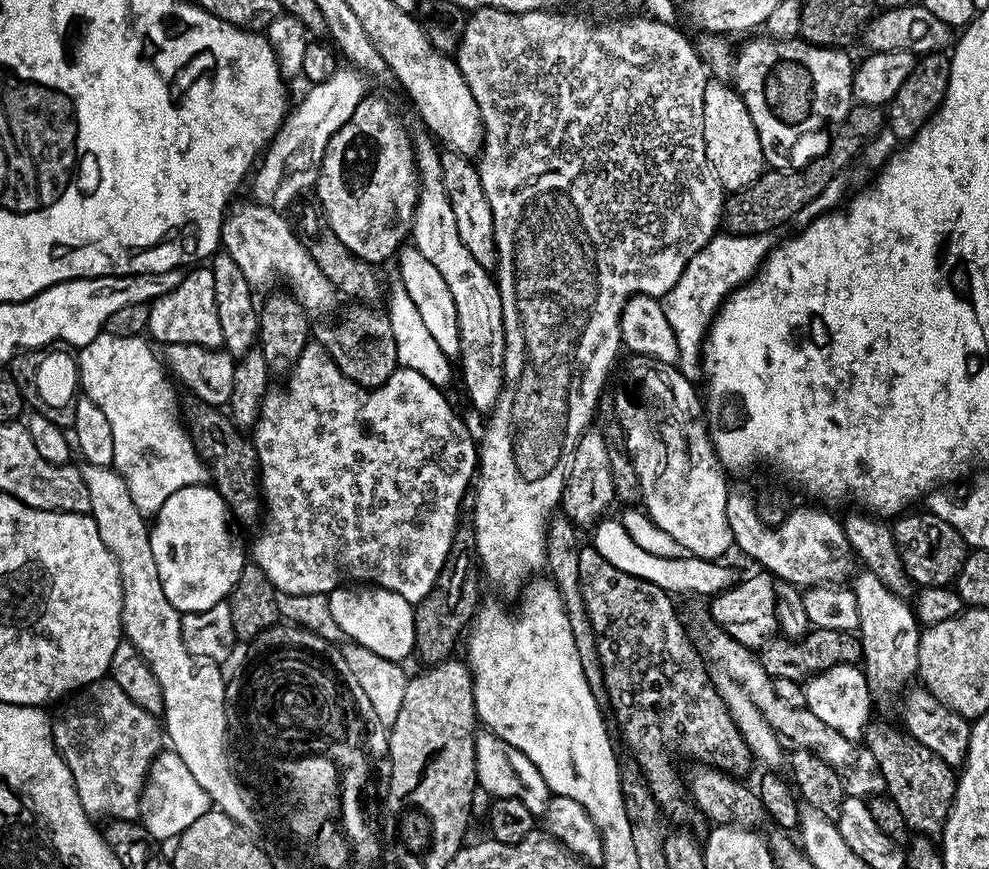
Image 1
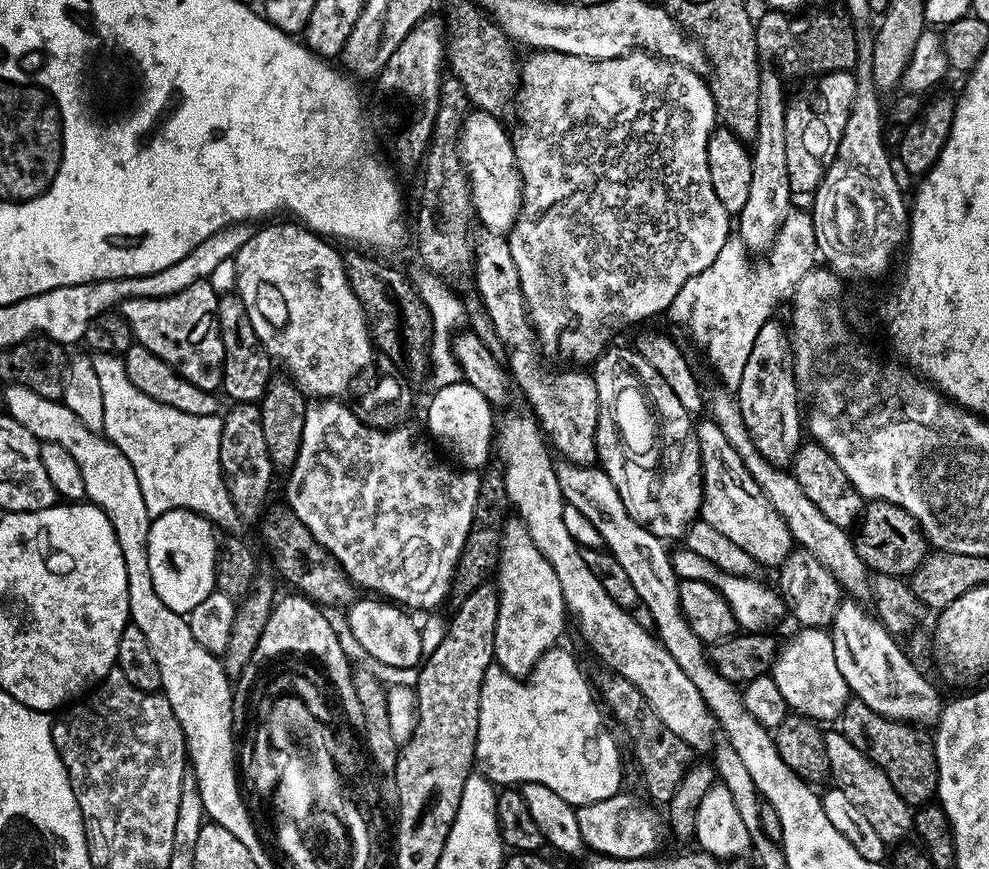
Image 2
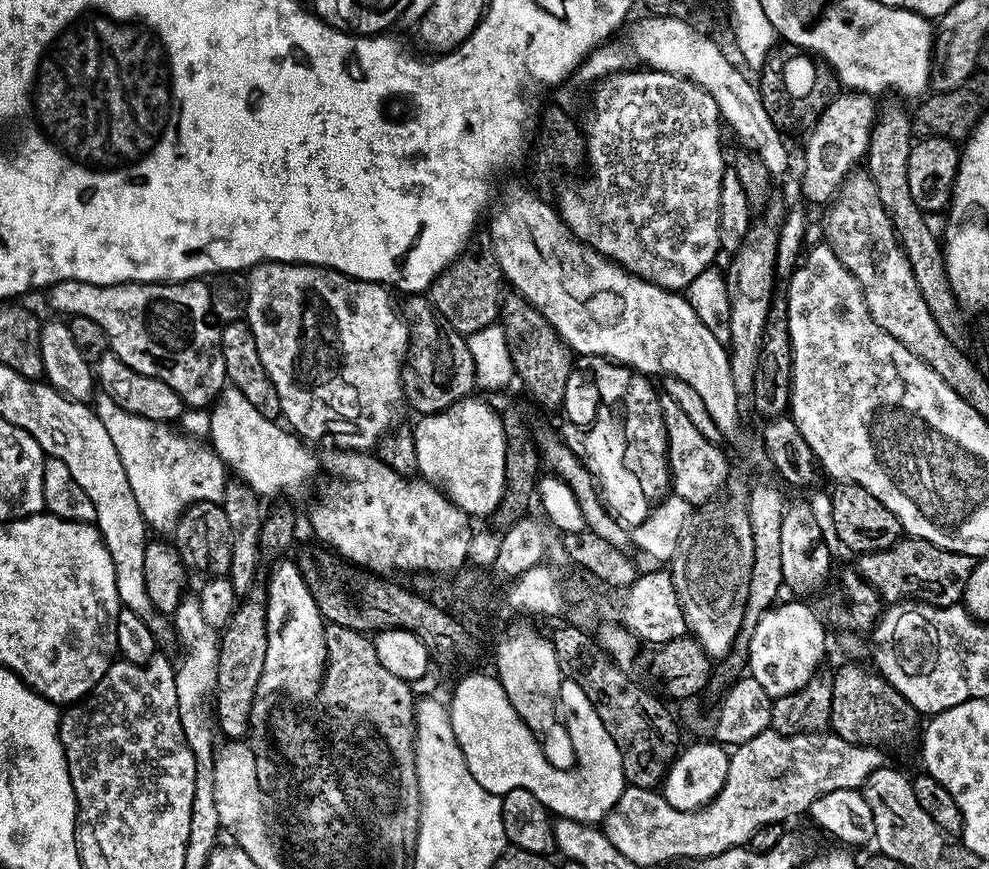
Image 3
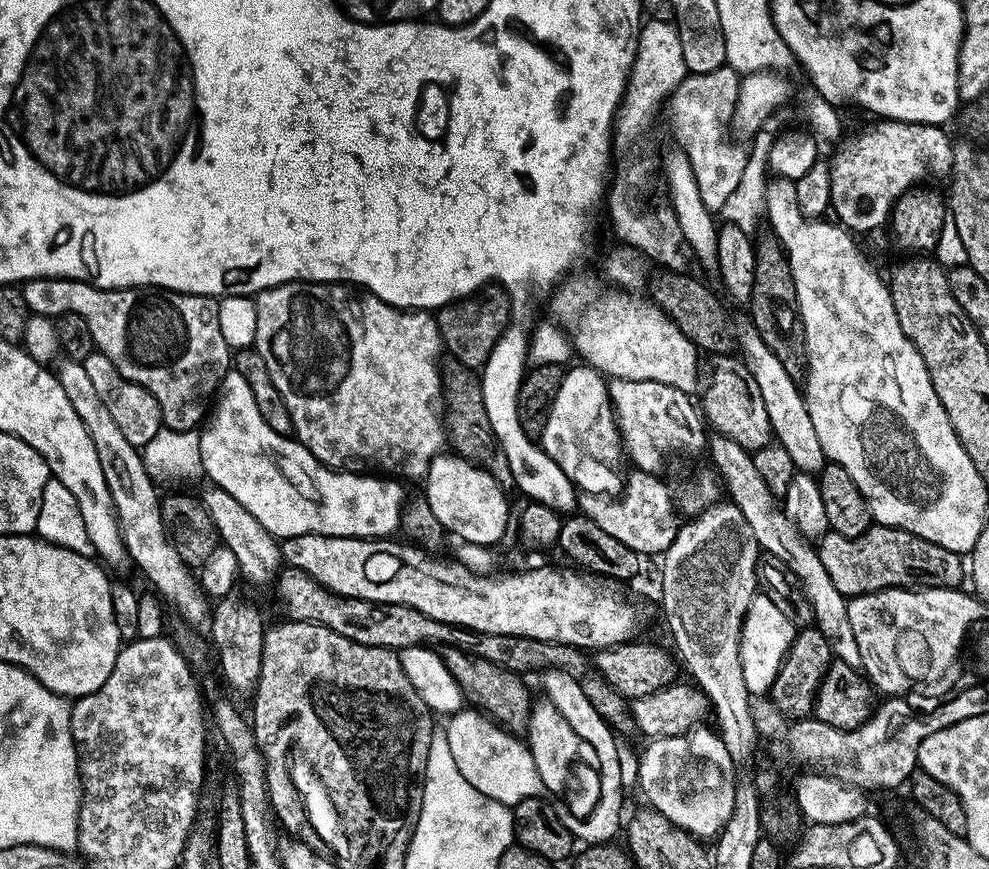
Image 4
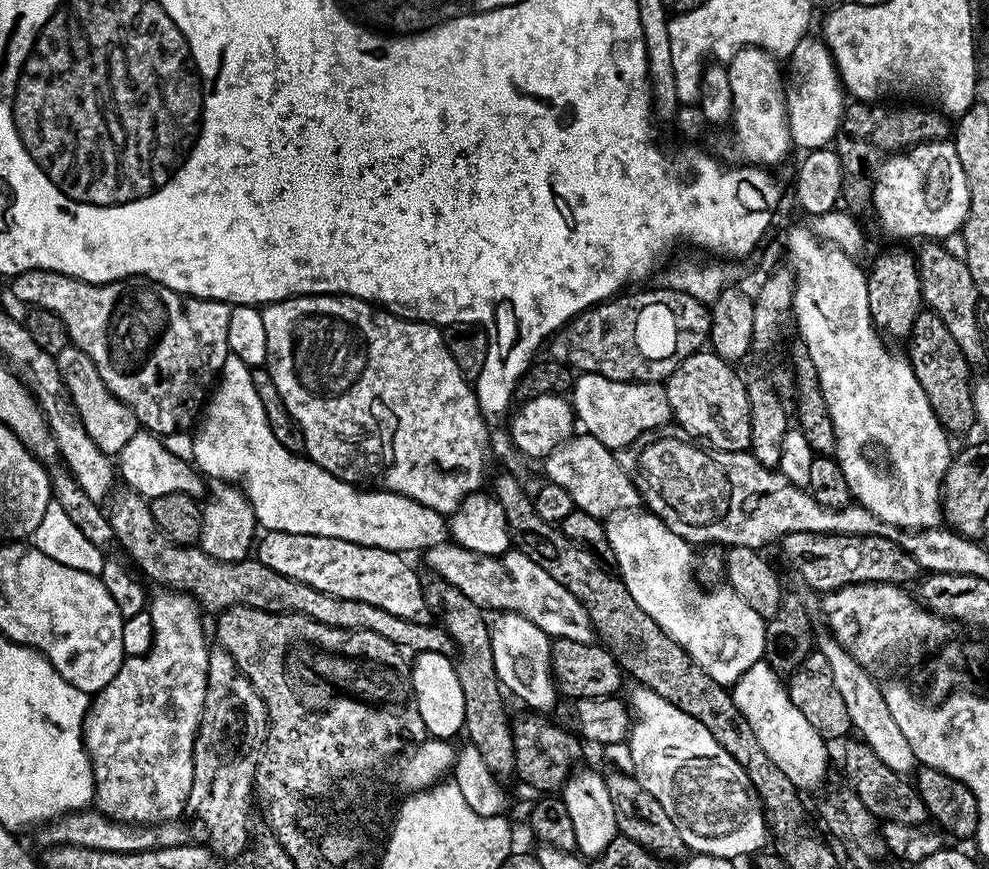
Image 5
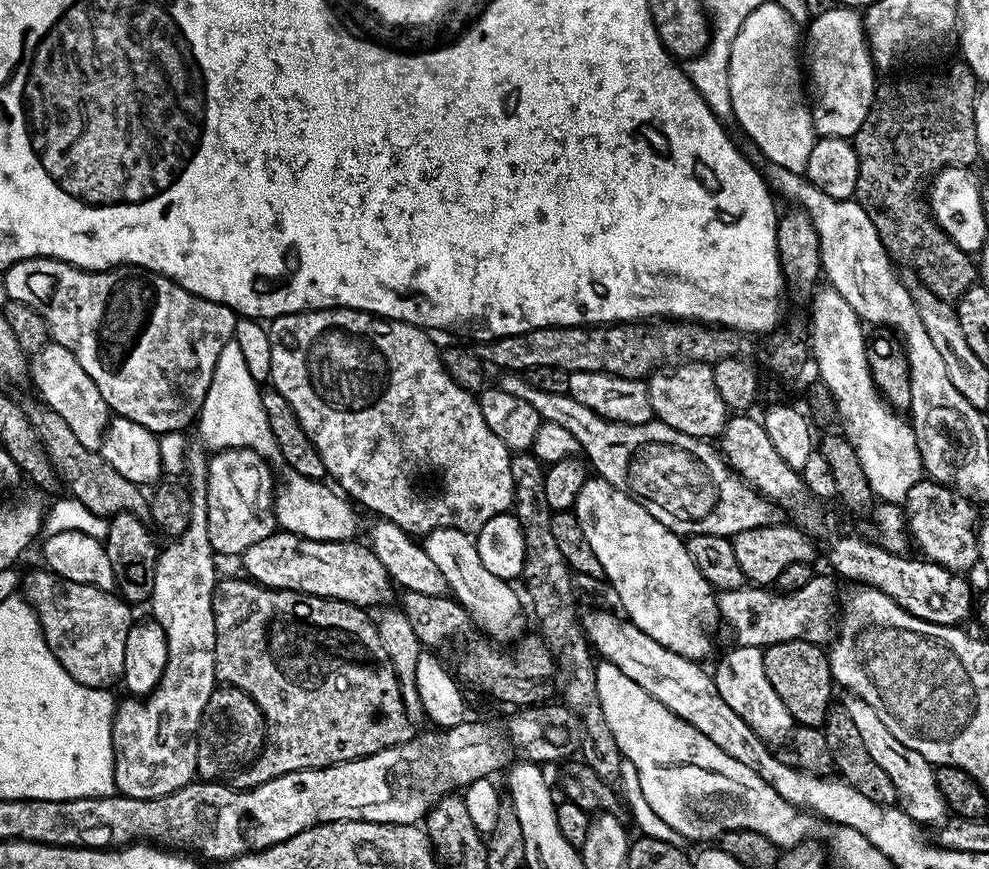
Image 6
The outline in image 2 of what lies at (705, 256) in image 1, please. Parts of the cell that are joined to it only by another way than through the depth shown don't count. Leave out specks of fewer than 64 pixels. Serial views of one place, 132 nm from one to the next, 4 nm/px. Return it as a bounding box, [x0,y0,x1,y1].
[668,206,819,390]

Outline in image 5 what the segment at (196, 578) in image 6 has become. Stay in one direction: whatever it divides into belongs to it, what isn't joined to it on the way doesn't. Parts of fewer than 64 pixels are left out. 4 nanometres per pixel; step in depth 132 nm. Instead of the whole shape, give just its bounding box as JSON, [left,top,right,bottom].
[84,591,210,826]

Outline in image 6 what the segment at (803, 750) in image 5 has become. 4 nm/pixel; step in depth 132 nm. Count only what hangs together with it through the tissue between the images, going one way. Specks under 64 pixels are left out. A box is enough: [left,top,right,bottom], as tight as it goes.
[714,646,794,742]

